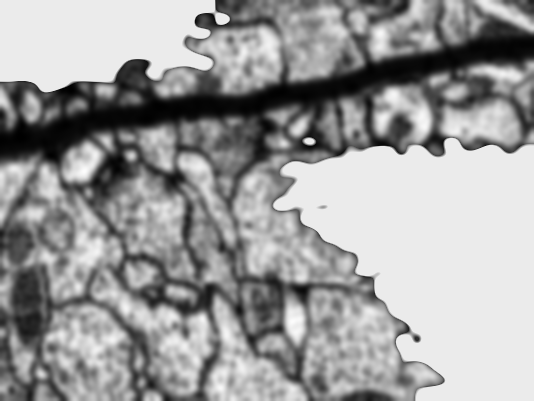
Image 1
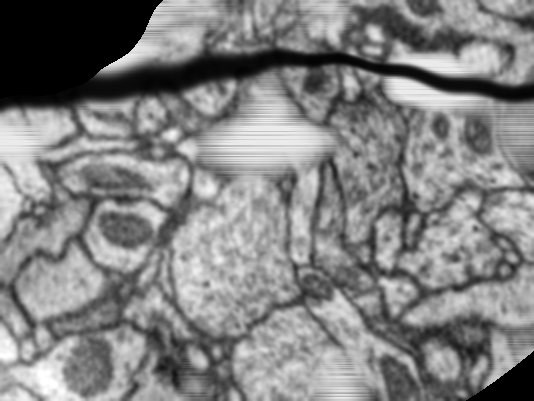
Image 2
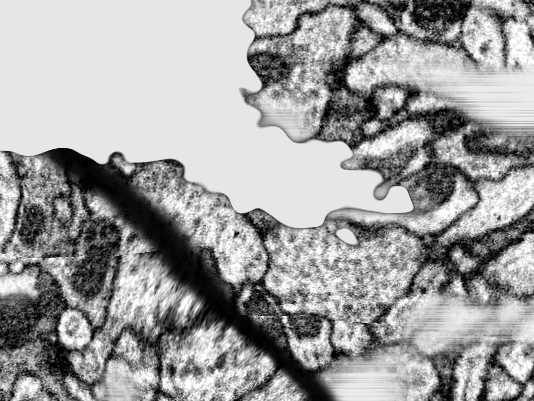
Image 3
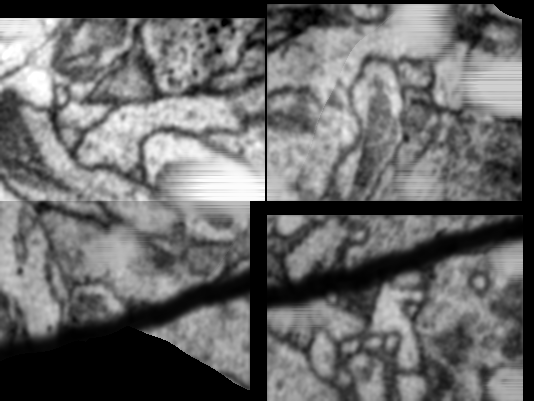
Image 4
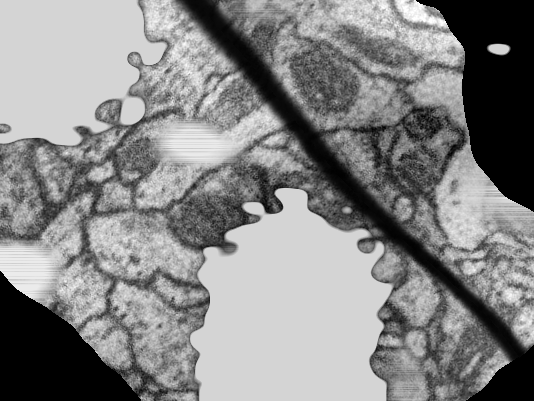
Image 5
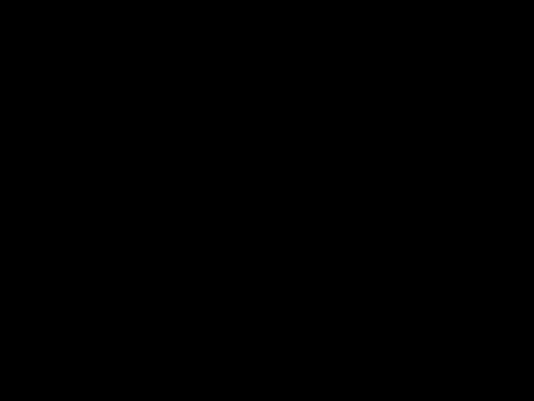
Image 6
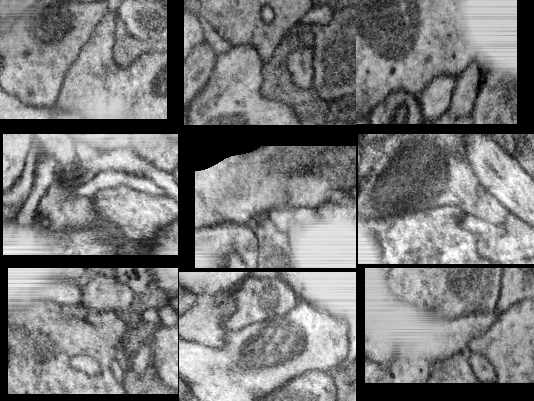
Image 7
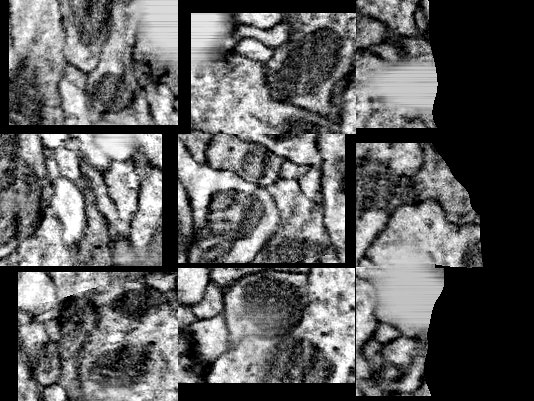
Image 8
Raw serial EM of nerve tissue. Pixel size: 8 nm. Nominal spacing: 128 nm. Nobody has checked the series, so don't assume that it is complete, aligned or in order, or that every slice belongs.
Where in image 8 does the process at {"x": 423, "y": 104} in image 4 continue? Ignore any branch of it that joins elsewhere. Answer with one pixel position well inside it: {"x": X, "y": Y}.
{"x": 253, "y": 162}

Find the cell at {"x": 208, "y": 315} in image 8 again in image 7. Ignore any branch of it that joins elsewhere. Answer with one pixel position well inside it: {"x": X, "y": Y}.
{"x": 191, "y": 33}

